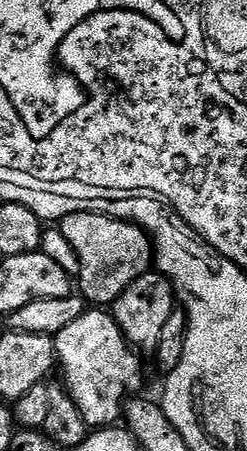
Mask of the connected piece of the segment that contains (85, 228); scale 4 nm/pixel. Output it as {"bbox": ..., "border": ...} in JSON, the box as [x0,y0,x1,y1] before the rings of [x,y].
{"bbox":[61,212,153,305],"border":[[[78,212],[77,214],[69,214],[64,218],[61,221],[61,228],[63,228],[64,242],[75,251],[75,256],[79,259],[79,276],[77,272],[77,280],[78,283],[79,280],[83,283],[81,295],[88,305],[114,305],[115,299],[121,294],[125,294],[125,290],[129,290],[129,286],[133,286],[133,282],[137,282],[137,278],[144,276],[152,267],[153,241],[147,235],[146,230],[137,224],[131,224],[127,220],[118,220],[105,214]]]}

